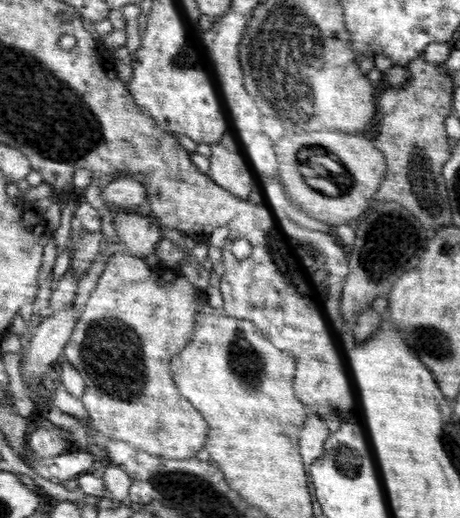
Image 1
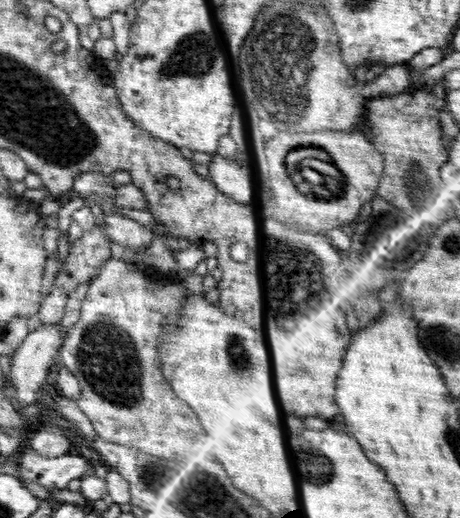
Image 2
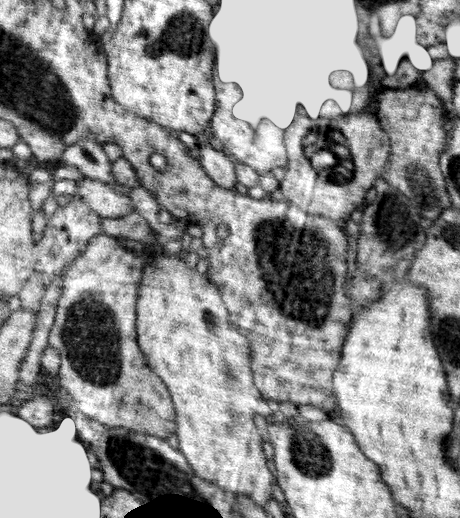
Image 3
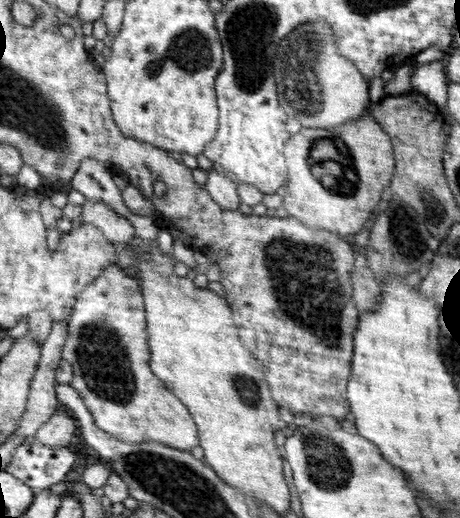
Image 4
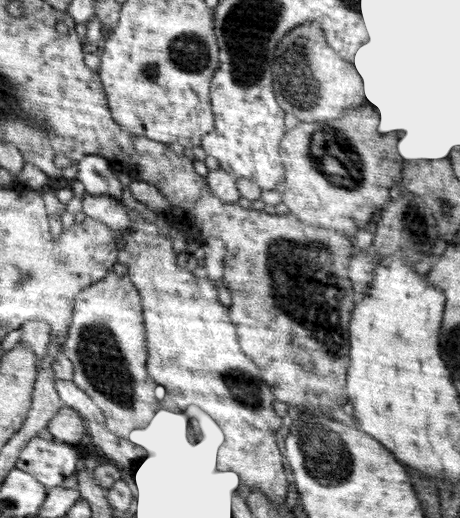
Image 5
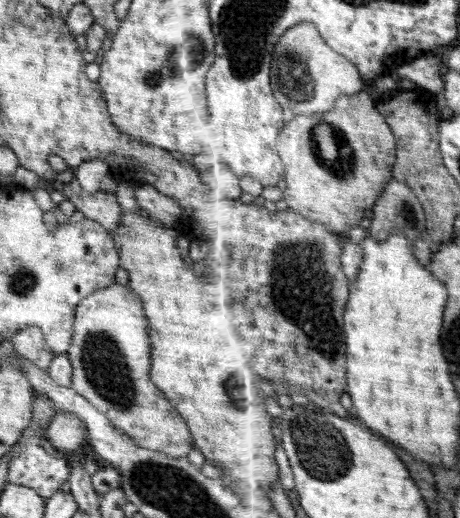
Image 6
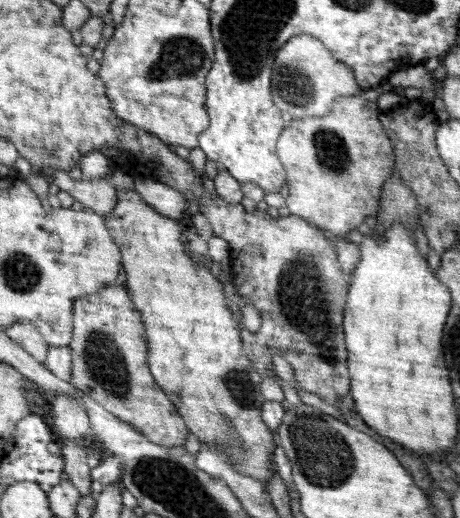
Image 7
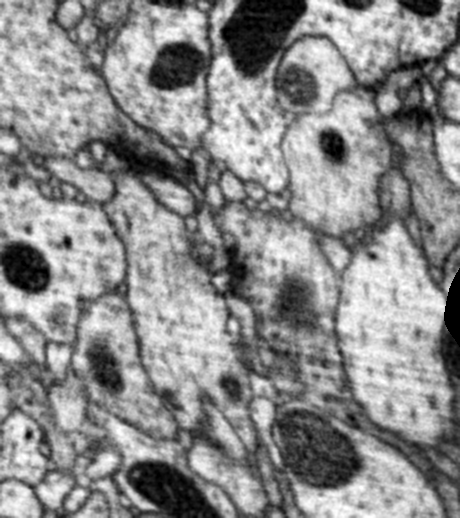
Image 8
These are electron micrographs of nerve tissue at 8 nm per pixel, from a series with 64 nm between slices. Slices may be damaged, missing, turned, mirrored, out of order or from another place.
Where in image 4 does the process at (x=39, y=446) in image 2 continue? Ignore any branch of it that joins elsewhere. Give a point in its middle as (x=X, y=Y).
(x=57, y=432)

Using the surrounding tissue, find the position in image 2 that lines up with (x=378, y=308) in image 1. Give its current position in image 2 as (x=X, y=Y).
(x=382, y=303)

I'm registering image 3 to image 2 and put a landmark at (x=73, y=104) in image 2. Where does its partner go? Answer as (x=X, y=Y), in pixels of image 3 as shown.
(x=69, y=80)

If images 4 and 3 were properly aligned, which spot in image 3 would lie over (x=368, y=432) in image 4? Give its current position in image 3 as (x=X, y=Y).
(x=352, y=423)

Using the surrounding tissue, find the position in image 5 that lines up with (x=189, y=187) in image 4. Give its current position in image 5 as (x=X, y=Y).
(x=189, y=179)

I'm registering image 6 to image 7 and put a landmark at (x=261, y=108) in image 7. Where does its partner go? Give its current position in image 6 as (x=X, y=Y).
(x=260, y=102)

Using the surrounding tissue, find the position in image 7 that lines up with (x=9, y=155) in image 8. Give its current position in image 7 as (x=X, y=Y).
(x=8, y=161)

